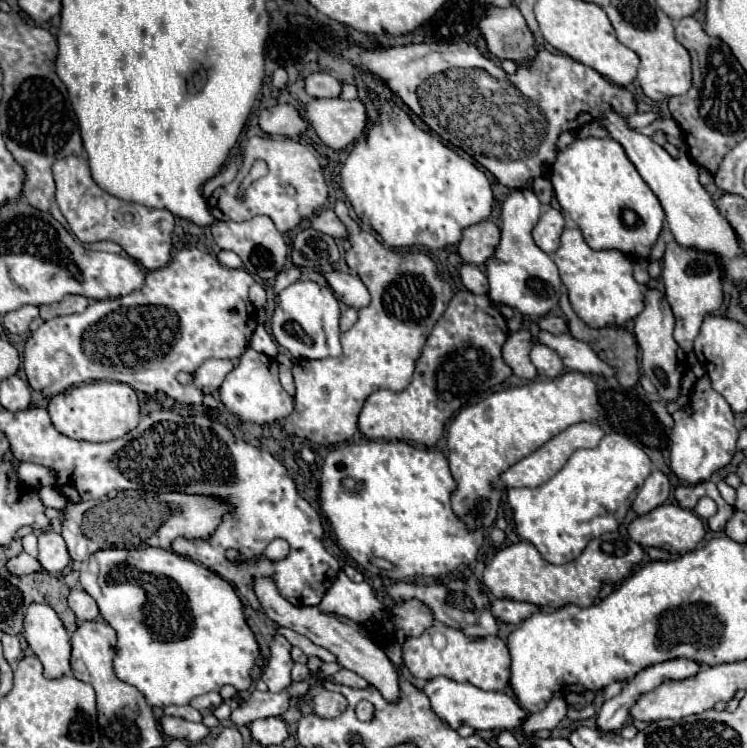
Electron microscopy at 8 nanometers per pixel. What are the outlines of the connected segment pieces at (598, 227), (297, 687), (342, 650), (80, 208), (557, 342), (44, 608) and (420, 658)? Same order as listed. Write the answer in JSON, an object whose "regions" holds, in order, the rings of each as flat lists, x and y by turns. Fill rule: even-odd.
{"regions":[[[577,138,559,152,551,166,549,180,563,212,577,222,585,242,593,250,621,250,637,258,649,258,649,252,663,230,665,212,659,198,641,178,619,142,613,138],[623,210,633,210,637,214,639,220,635,226,623,222]],[[313,680,307,682,291,682,283,692,259,692,253,690,253,694,247,698,247,702,231,712,231,722,235,726,251,724,253,720,267,718,267,716,281,716,287,712,293,698,303,696,305,690,309,690]],[[261,578,261,580,255,580,255,594,265,610,265,614,277,622,279,626,285,626,285,628,291,628,303,636,307,636,311,642,315,642,317,646,323,646,327,650,331,650,335,656,337,656,337,662,351,670,351,672,357,672,359,676,363,676,371,686,375,686,381,696,389,702,389,704,397,704,399,698,401,698,401,688,399,688,399,674,397,670,393,668,393,664,389,662,389,658,385,656,385,652,371,640,371,638,365,638,357,626,353,624,345,624,343,620,337,620,337,616,333,614,325,614,321,610,317,610,315,606,309,606,309,608,301,608,301,606,293,606,289,604,285,598,281,598,281,594,277,592,275,584,271,578]],[[67,156,53,164,53,176,57,184,57,204,67,218,73,234,81,242,113,240,147,270,163,268,171,258,171,232,175,216,169,210,155,210,135,202,119,200,101,190,91,178,85,158]],[[541,330,537,334,537,340,549,348,553,348,563,364,569,370,579,370,583,374,597,374,597,376,611,376,615,374,613,368,609,368,585,342,573,338,569,332,563,334,551,334,547,330]],[[31,604,23,622,23,636,31,650,41,658,47,678,71,674,71,636,57,612,47,604]],[[423,632,419,638,409,638,403,644,403,662,417,678,431,680,437,676,447,676,455,682,471,682,481,690,505,690,511,680,511,654,499,636,473,640,457,632,447,636,445,648,435,648,431,634]]]}

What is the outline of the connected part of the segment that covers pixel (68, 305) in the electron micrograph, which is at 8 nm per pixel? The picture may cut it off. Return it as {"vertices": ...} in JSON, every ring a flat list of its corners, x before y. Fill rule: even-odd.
{"vertices":[[65,296,61,302,53,304,53,306,41,306,41,318,49,320,53,316,69,316,69,314,77,314,77,312,85,312,85,308,89,306,87,298,83,296]]}

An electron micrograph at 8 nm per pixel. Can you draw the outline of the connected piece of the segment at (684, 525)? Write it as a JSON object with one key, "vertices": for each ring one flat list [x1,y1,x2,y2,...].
{"vertices":[[663,504,663,506,655,508,653,512,635,518,627,526,627,530,629,530,629,536,645,548,655,546,655,548,665,548,675,554,685,554,685,552,695,550,699,546,699,542,705,538,705,526,703,526,701,518,695,512,681,508,677,504]]}

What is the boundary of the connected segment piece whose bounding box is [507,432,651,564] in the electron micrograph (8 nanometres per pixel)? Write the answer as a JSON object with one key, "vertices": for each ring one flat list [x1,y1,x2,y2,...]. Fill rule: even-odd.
{"vertices":[[611,432,595,448,577,450,567,464,539,488,511,488,507,504,513,510,517,534,531,542,551,564,575,560,597,536,619,530,637,488,651,474,649,456,627,436]]}

